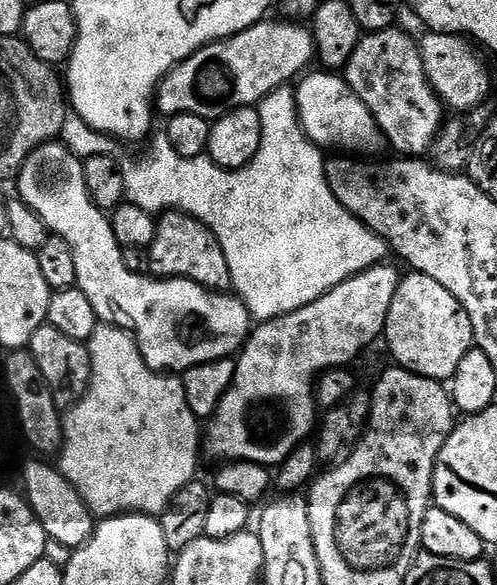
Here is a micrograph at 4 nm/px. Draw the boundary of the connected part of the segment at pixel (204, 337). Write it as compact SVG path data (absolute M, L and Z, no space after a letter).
M47 142L31 150L16 173L17 180L17 199L32 206L32 210L36 210L36 214L40 214L40 218L46 223L47 229L64 242L68 242L72 252L72 262L75 263L76 268L78 279L76 286L81 292L88 294L88 302L92 302L92 310L96 310L99 321L113 324L131 333L144 362L153 372L181 374L197 364L224 360L233 357L249 340L252 317L237 295L211 292L209 288L191 280L155 278L153 275L133 272L125 268L121 258L123 247L116 242L116 234L112 234L107 213L90 201L88 188L84 186L82 160L65 144Z

